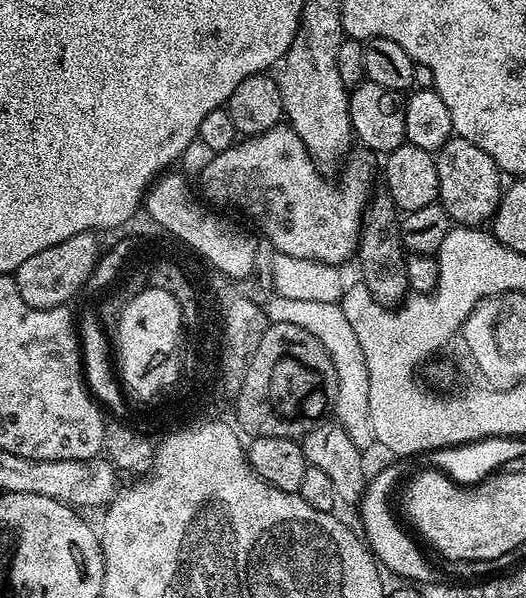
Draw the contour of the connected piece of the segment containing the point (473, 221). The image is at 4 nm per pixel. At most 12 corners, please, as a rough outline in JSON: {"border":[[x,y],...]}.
{"border":[[452,137],[436,152],[438,202],[481,228],[504,190],[496,161]]}

